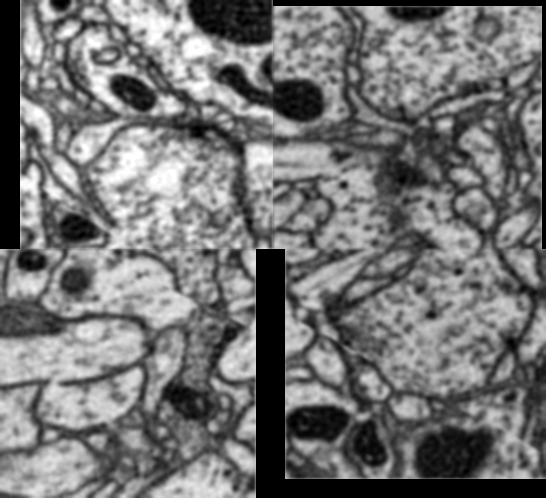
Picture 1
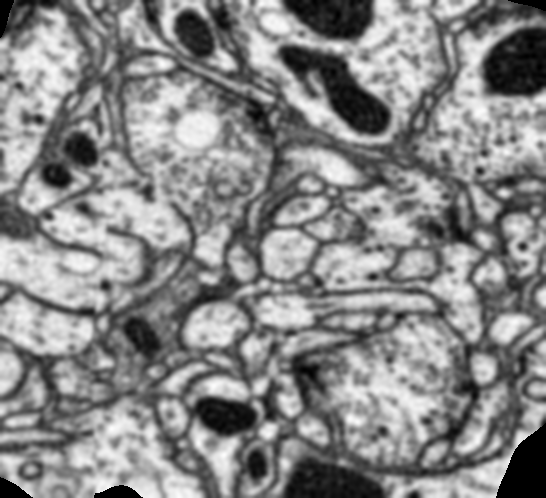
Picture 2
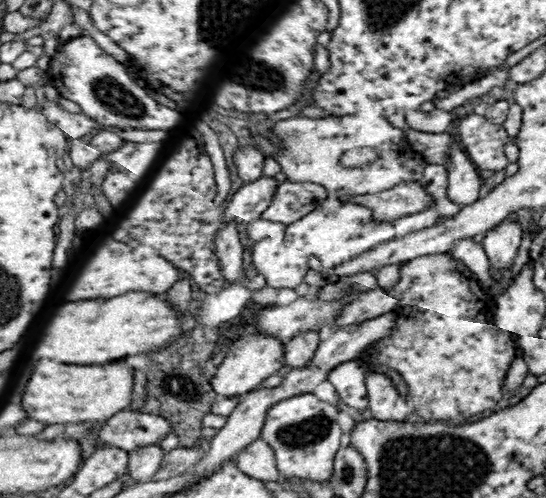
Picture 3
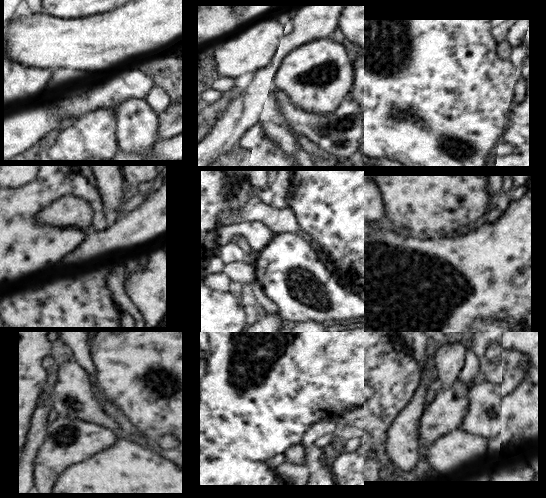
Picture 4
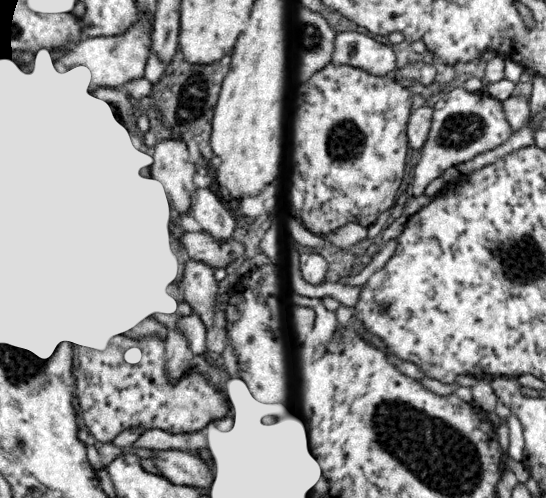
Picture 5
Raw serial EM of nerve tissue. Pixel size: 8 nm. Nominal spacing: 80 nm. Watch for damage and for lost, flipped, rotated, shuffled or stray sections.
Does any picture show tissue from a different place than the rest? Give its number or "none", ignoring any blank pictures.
none

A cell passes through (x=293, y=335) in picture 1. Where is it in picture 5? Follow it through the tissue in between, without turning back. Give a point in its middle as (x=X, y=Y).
(x=172, y=174)

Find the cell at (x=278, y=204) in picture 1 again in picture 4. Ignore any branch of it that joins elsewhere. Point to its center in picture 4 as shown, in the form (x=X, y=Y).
(x=447, y=410)

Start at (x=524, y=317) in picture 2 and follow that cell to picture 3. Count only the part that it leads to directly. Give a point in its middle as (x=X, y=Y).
(x=500, y=244)

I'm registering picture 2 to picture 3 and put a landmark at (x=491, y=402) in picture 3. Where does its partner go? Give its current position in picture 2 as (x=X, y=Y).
(x=410, y=459)

